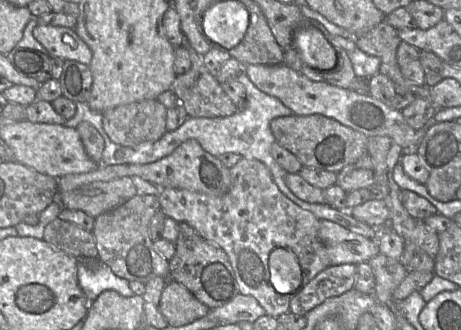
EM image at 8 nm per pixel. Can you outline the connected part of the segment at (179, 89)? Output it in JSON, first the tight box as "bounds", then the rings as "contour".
{"bounds":[171,35,237,117],"contour":[[[184,35],[183,47],[189,51],[192,67],[188,72],[176,76],[171,90],[188,117],[228,117],[237,113],[236,105],[225,93],[222,84],[204,65],[204,55],[198,54]]]}

